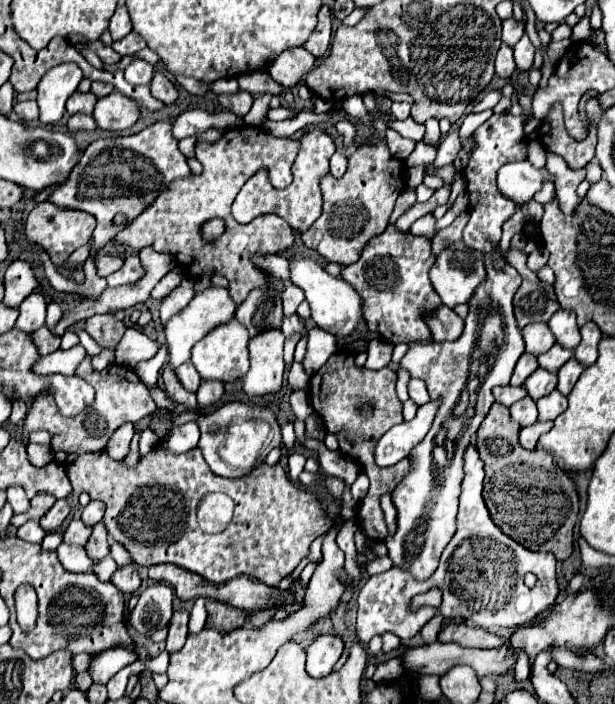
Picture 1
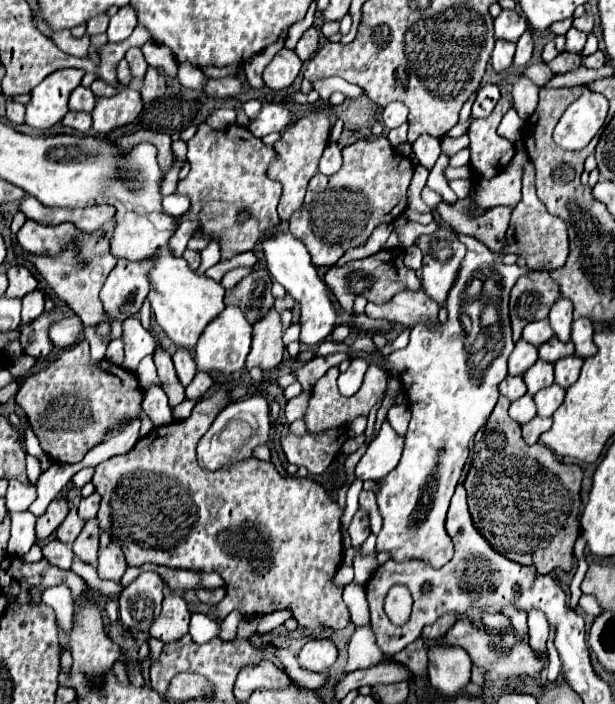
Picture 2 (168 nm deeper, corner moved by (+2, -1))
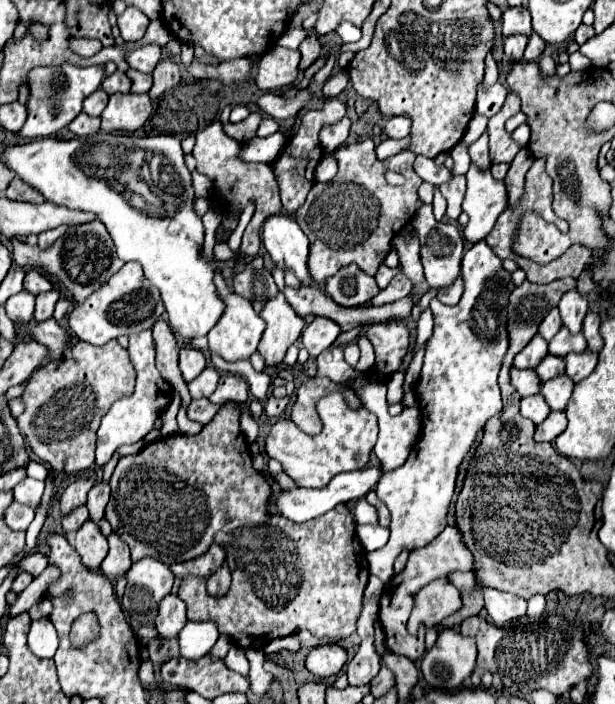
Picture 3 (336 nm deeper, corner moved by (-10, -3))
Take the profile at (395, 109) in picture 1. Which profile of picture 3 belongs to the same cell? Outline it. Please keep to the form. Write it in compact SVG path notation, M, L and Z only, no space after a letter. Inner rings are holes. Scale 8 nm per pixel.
M400 115L400 117L390 117L388 123L384 125L384 133L388 139L404 139L410 135L410 119Z

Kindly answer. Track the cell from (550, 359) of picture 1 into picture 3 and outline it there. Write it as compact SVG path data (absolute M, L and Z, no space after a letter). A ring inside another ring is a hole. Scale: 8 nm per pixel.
M562 325L562 331L558 331L552 341L550 341L550 353L552 355L558 355L558 357L566 357L568 353L582 353L586 351L586 339L582 333L578 335L572 335L564 325Z

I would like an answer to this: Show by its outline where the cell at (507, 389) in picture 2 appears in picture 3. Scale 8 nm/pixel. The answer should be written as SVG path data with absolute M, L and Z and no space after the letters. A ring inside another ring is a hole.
M512 367L510 375L512 375L512 385L514 385L514 389L518 391L520 397L540 393L540 377L536 375L534 369L516 369L516 367Z

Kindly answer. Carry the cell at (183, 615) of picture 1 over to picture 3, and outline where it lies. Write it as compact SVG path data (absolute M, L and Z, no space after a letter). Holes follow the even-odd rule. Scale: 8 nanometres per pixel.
M166 595L160 601L156 615L156 629L162 637L172 639L180 633L180 627L186 625L186 605L178 599L178 595Z

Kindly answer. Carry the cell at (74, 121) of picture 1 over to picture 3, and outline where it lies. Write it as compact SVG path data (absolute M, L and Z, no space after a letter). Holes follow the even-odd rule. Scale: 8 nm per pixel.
M80 113L70 125L68 129L74 133L74 135L94 135L100 131L100 117L90 117L86 113Z

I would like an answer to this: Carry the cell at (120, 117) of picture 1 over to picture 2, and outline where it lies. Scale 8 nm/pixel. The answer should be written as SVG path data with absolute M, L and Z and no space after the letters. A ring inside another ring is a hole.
M134 87L120 89L114 97L98 97L92 111L92 131L106 135L122 125L132 123L142 111L142 97Z

